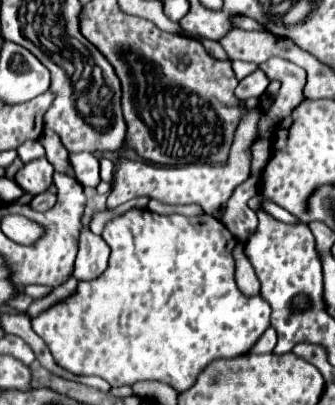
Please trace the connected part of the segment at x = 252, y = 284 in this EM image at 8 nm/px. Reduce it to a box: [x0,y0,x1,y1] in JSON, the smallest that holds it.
[234,239,260,295]

